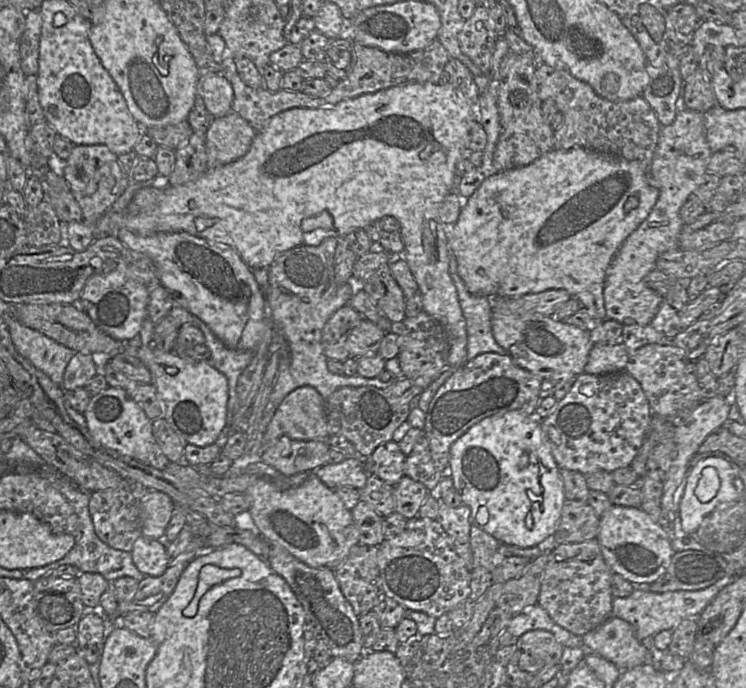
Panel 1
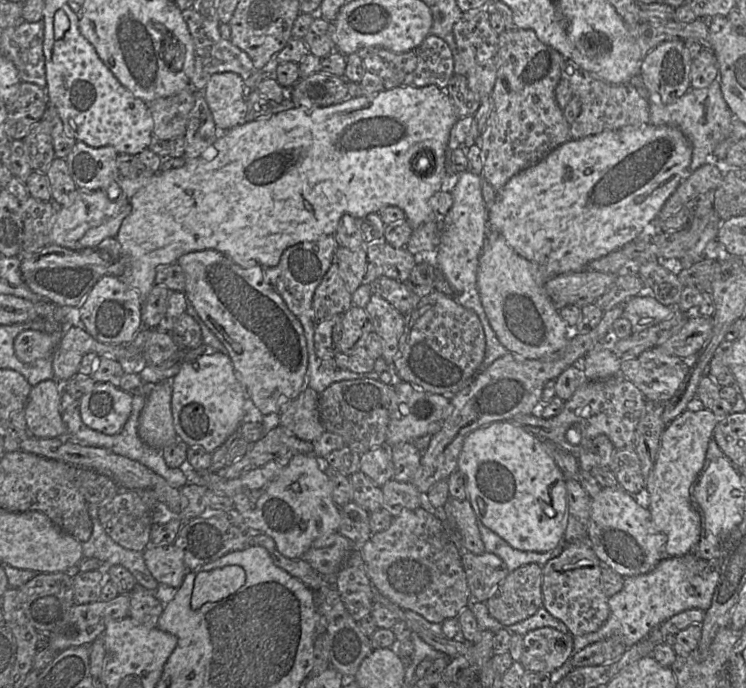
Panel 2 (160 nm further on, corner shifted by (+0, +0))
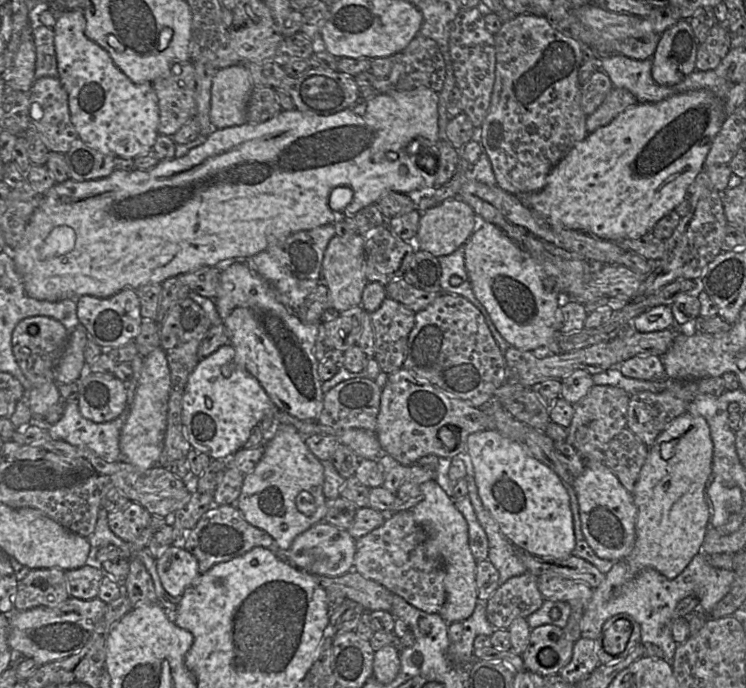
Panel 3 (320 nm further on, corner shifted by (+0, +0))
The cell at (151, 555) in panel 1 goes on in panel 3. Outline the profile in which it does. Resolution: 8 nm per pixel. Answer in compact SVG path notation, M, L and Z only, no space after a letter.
M182 545L165 549L156 559L156 567L164 589L173 598L181 598L200 575L196 557Z

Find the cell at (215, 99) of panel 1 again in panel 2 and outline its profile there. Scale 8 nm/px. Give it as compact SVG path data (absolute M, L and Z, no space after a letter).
M235 72L213 74L204 96L219 132L225 132L244 122L246 114L246 87Z

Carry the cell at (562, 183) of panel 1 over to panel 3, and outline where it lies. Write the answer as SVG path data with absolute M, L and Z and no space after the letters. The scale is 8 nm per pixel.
M694 90L673 95L657 103L637 103L628 108L605 126L589 133L585 139L578 142L568 154L551 170L546 179L545 186L534 194L531 210L546 220L553 229L572 229L586 231L594 234L599 239L616 241L621 239L638 239L652 232L656 223L674 210L685 198L688 189L695 181L697 175L704 169L706 156L713 140L721 129L726 116L718 98L708 90Z

